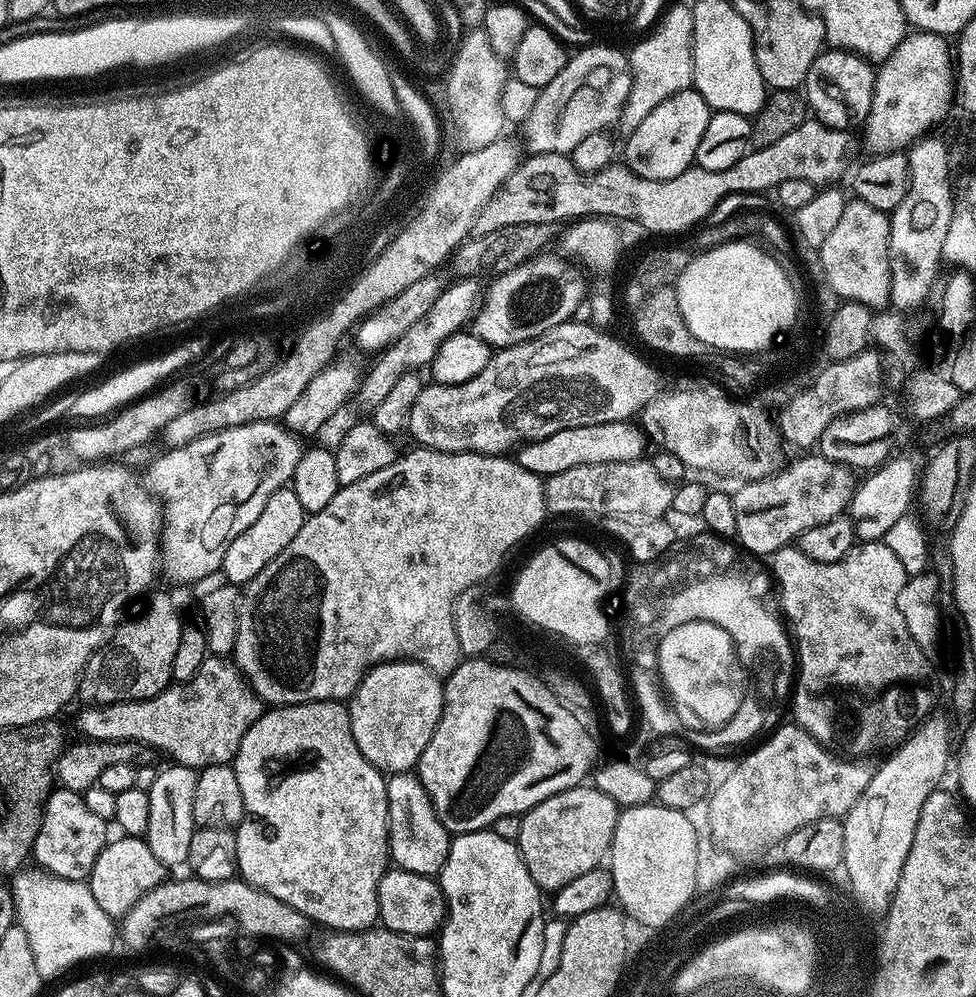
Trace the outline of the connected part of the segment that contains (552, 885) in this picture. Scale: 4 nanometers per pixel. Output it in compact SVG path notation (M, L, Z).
M577 786L567 788L534 806L520 816L520 838L518 847L526 862L526 870L530 870L530 878L541 890L555 890L566 886L566 882L574 882L586 870L601 867L602 861L609 855L609 848L614 834L618 805L606 794L602 794L594 786Z

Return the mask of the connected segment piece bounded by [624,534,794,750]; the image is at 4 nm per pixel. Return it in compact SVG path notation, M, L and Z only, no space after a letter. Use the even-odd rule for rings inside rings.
M704 534L704 537L693 548L688 548L685 552L678 552L651 564L636 564L633 567L633 572L629 574L628 581L624 584L624 608L628 611L629 616L626 634L636 634L636 630L638 632L644 630L644 634L652 632L656 636L658 632L664 632L662 628L674 628L676 624L680 624L684 620L694 620L694 618L706 618L710 624L722 622L722 626L726 626L726 630L730 632L728 636L732 636L730 640L736 642L736 646L738 646L738 650L728 650L728 654L734 656L738 652L736 684L740 680L740 684L742 684L740 690L744 690L744 692L740 694L742 704L736 706L736 718L732 720L732 724L728 728L720 730L720 734L712 732L710 750L728 748L731 744L744 744L747 740L755 741L757 739L755 736L763 728L772 730L781 723L780 715L786 712L786 705L789 703L790 693L794 688L794 644L790 639L789 629L785 627L777 613L776 617L764 605L764 595L768 592L768 584L770 588L769 569L765 565L763 568L760 565L763 563L751 552L744 551L731 539L722 536ZM756 656L760 658L760 684L746 684L744 680L748 676L748 670L750 670L750 676L756 670L756 666L754 666Z

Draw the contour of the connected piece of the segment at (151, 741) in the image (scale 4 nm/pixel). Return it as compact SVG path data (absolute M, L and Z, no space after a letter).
M209 654L187 684L173 683L149 700L127 700L124 704L97 704L81 709L76 716L76 728L83 739L129 740L131 744L141 745L145 749L157 748L165 752L172 764L199 770L215 764L232 764L238 754L238 746L242 746L246 730L258 722L258 718L266 711L266 705L249 687L235 663Z

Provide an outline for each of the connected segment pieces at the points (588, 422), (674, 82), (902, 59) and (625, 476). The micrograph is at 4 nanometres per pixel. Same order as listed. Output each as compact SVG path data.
M571 319L564 324L546 330L546 334L542 334L538 338L493 351L490 362L486 364L486 370L482 370L482 374L474 374L474 378L470 378L470 382L462 382L461 384L429 383L422 388L421 393L418 394L418 400L413 406L408 426L410 436L416 439L417 445L425 448L433 448L443 452L485 452L487 456L499 456L507 453L509 451L507 448L511 444L519 446L530 440L550 438L550 434L558 434L558 430L574 430L574 426L598 426L602 422L631 421L645 405L651 402L653 397L662 391L662 384L660 384L659 374L638 353L631 352L622 341L615 340L610 332L601 330L591 322L580 323Z
M673 3L660 16L654 30L630 48L632 62L632 85L626 98L624 112L619 123L625 124L625 129L631 130L642 126L642 122L650 115L654 106L666 102L674 94L693 87L694 58L692 57L692 39L694 38L694 14L691 3Z
M919 30L905 35L894 54L876 72L876 89L866 121L871 151L879 154L907 149L951 110L951 100L953 104L954 52L949 41L933 32Z
M648 458L574 466L574 470L562 470L562 474L554 474L544 480L544 496L548 499L549 513L561 512L564 516L576 516L581 512L584 516L597 516L601 522L635 520L641 524L667 517L672 507L673 491L670 481L658 474L658 470L654 470L651 459Z

